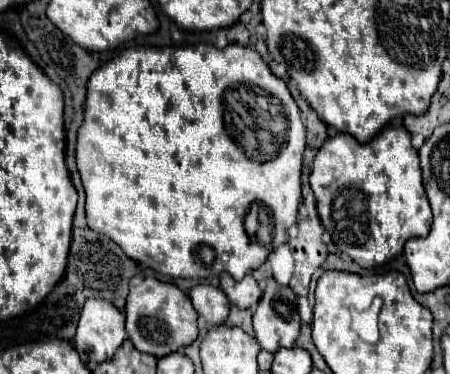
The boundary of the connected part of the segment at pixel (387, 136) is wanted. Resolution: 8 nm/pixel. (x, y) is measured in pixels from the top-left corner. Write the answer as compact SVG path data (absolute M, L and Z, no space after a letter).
M385 126L371 142L367 144L361 144L357 142L351 134L335 134L331 138L327 138L327 142L317 150L317 156L313 160L313 170L311 170L311 176L309 176L309 184L311 184L311 190L317 198L317 210L319 210L319 216L321 216L321 222L325 226L325 230L331 234L335 246L345 252L347 256L351 256L361 268L373 268L373 266L379 266L383 262L387 262L389 258L401 254L405 242L409 238L415 238L415 236L427 236L429 234L429 228L431 228L431 206L429 206L429 200L427 200L427 194L425 194L425 186L423 186L423 178L421 178L421 168L419 168L419 154L417 150L411 146L411 134L407 132L405 126Z

